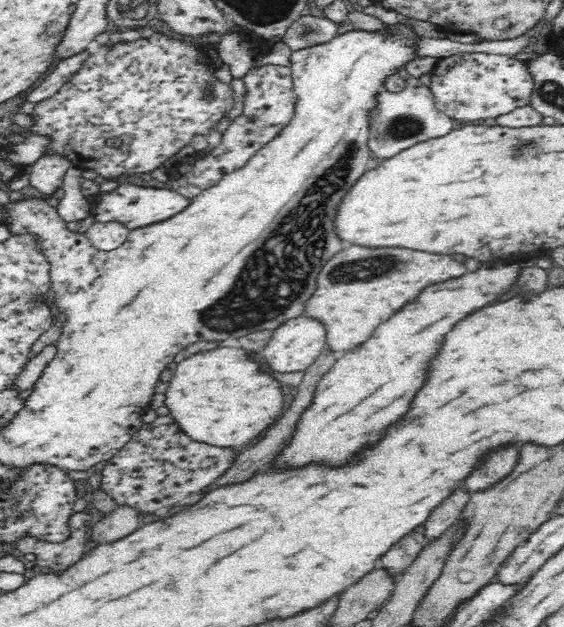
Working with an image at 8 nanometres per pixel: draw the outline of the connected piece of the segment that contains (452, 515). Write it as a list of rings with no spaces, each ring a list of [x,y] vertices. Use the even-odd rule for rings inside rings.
[[[457,490],[451,500],[443,502],[439,506],[439,510],[431,512],[430,518],[423,525],[425,528],[424,539],[428,544],[439,540],[445,534],[445,530],[459,522],[467,502],[469,502],[469,494]]]

